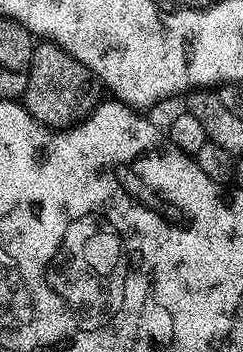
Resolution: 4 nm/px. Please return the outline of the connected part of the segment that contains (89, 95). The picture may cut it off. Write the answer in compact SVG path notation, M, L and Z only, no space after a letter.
M42 40L34 47L32 64L30 65L30 79L26 85L24 95L24 105L36 121L42 122L49 128L66 128L79 120L85 119L86 115L98 105L100 95L98 95L98 82L94 79L94 74L78 58L73 58L59 43L49 40Z

